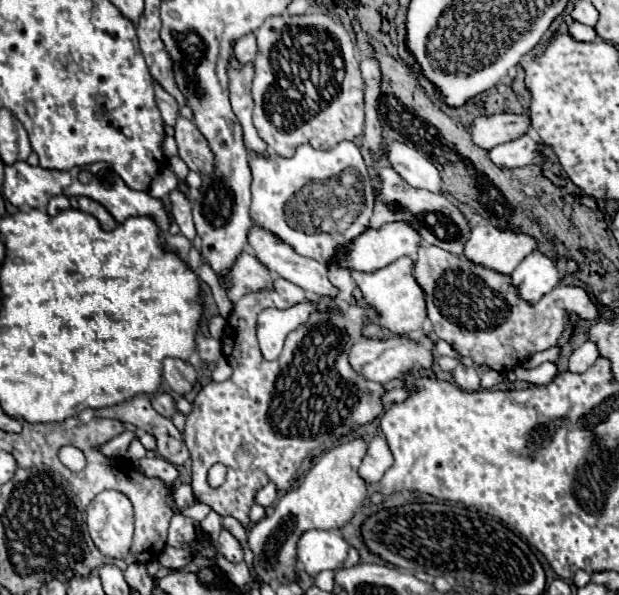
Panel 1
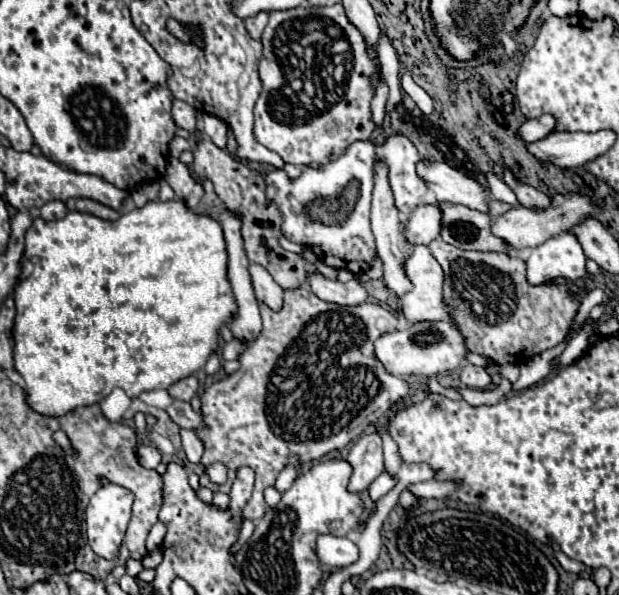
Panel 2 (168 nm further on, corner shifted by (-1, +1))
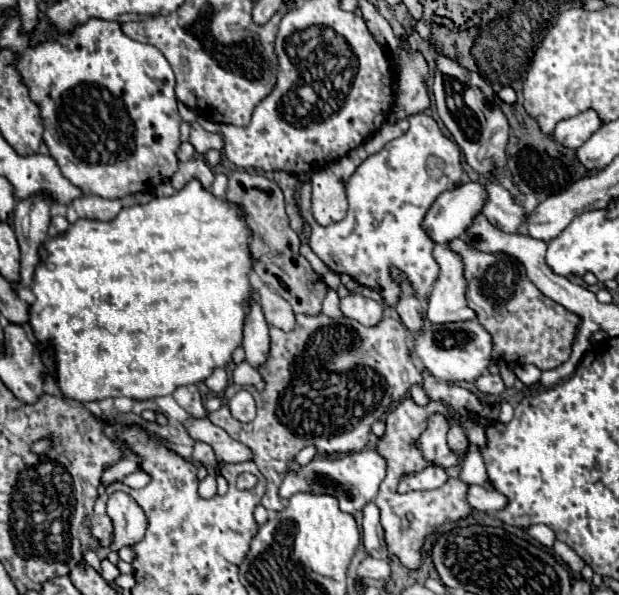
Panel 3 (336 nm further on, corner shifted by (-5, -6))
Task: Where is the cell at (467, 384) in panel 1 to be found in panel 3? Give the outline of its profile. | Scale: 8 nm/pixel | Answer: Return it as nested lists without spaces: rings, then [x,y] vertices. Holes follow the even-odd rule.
[[[490,372],[482,374],[482,376],[476,380],[476,386],[478,386],[482,392],[494,394],[494,396],[500,396],[500,394],[506,390],[502,378],[500,378],[500,376],[494,376],[494,374],[490,374]]]

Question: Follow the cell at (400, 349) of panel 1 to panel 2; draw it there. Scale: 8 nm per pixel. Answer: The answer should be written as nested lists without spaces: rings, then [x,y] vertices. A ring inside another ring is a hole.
[[[436,321],[436,323],[416,323],[410,329],[394,331],[382,335],[374,343],[374,355],[388,373],[394,373],[396,377],[410,377],[410,375],[422,375],[432,377],[442,371],[454,371],[458,363],[466,357],[466,345],[460,331],[450,321]]]

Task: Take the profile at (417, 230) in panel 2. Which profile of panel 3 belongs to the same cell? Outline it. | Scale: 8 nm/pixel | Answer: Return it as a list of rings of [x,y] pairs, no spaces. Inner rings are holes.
[[[460,182],[452,190],[442,192],[424,218],[424,228],[436,244],[448,244],[462,236],[474,216],[486,204],[486,186],[482,182]]]

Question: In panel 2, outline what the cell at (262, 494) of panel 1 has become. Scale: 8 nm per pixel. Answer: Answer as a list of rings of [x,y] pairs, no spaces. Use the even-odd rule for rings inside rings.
[[[286,467],[280,475],[278,475],[278,479],[276,479],[276,483],[274,483],[274,489],[276,491],[280,491],[280,493],[284,493],[292,483],[294,483],[294,479],[298,477],[298,471],[296,471],[296,467]]]

